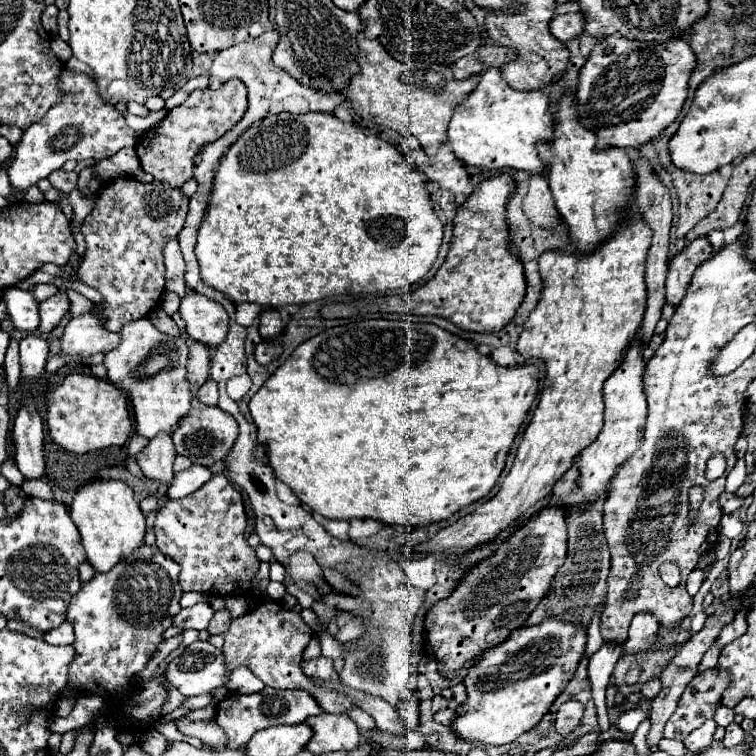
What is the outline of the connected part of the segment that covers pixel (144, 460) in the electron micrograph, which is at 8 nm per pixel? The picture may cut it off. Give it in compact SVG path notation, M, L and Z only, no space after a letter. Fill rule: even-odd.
M159 433L159 437L151 439L147 447L137 455L137 463L145 477L159 481L161 485L169 487L173 481L173 459L175 459L175 447L169 433Z

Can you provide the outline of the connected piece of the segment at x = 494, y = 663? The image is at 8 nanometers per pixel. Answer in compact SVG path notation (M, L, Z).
M555 617L551 621L541 621L539 625L513 631L507 641L487 651L483 659L469 669L467 677L463 679L467 687L467 703L459 707L457 719L451 725L453 731L459 735L459 739L473 745L505 745L515 741L525 731L531 731L543 719L543 715L549 713L553 701L573 679L577 665L585 655L585 645L587 629L583 629L583 625L567 625L567 621L559 621Z

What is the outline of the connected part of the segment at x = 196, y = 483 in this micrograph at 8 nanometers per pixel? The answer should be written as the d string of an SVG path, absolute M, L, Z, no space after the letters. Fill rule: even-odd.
M191 465L187 471L175 475L175 481L171 483L171 487L167 491L167 497L169 499L187 497L187 495L195 493L201 485L205 485L209 479L211 479L211 473L209 473L207 467L203 467L203 465Z

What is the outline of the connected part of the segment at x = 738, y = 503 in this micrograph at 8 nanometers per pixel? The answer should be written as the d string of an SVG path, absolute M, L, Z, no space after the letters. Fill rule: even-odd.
M723 493L719 503L721 503L721 507L723 507L723 511L725 511L725 513L735 513L737 509L741 509L741 507L743 507L743 499L741 499L741 497L737 497L735 493Z

